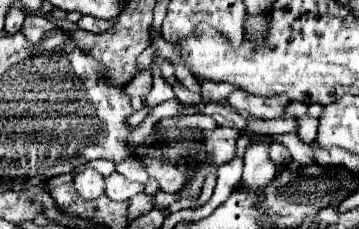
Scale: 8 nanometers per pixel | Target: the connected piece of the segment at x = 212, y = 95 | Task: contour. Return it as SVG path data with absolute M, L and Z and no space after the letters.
M205 81L201 85L201 95L205 101L215 101L215 103L221 103L227 99L227 95L233 91L235 87L233 85L227 85L227 83L215 83L215 81Z

